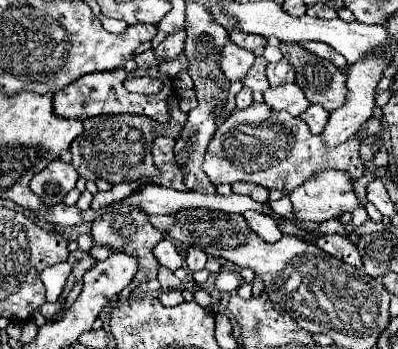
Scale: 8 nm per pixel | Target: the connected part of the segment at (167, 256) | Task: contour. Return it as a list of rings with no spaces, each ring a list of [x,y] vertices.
[[[164,238],[162,242],[156,244],[156,248],[154,248],[154,256],[156,256],[156,260],[158,260],[162,266],[166,266],[166,268],[172,270],[172,272],[184,266],[182,256],[178,254],[176,246],[174,246],[168,238]]]

